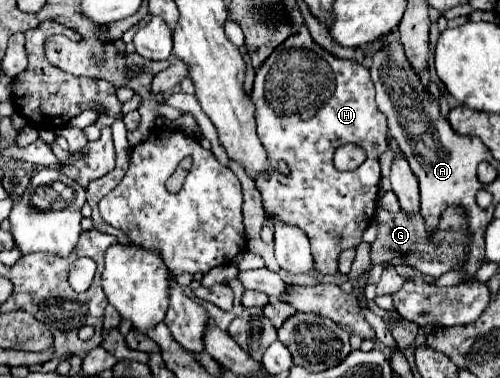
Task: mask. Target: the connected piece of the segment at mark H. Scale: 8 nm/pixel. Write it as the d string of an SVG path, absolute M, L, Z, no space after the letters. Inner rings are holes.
M301 27L259 67L251 99L255 103L257 135L267 149L268 157L275 162L284 161L289 167L289 175L273 171L271 175L259 179L257 189L263 197L265 213L269 217L279 217L283 221L289 221L291 225L301 227L311 241L315 269L323 275L333 275L337 273L337 255L343 249L357 247L361 243L363 231L373 221L377 209L381 179L377 157L379 153L387 151L389 129L385 115L375 105L375 87L369 71L355 61L345 61L329 55L329 51L325 51L311 39L309 29ZM347 143L357 143L359 147L363 147L367 151L367 161L355 171L341 173L333 167L333 153L337 147Z

